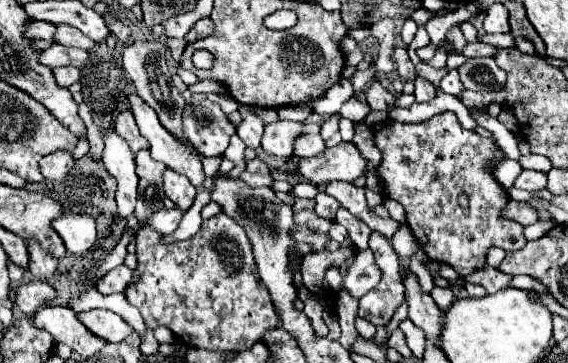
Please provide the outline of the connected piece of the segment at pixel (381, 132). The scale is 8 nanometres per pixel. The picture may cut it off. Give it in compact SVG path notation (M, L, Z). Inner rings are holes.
M443 112L419 124L399 124L393 120L381 122L375 128L375 142L383 152L383 160L377 172L383 180L385 196L397 200L405 208L407 224L417 238L419 248L427 254L429 260L453 266L459 276L471 276L475 270L487 266L489 248L499 246L503 250L519 250L527 244L523 226L519 226L519 222L503 218L503 206L507 206L509 196L503 186L495 182L489 160L503 160L505 154L493 138L483 138L473 130L465 130L453 112ZM461 192L469 194L469 214L465 214L457 202L457 196Z

